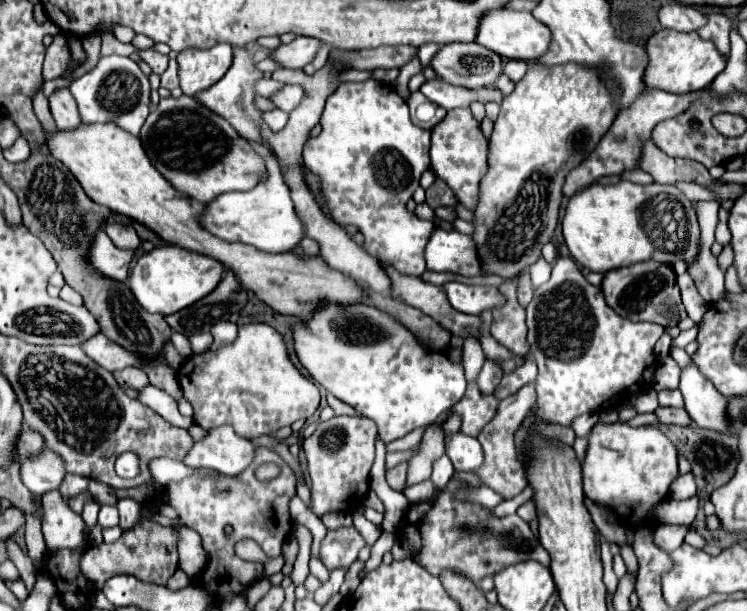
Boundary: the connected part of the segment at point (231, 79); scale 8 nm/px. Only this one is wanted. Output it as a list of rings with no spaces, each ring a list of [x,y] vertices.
[[[235,48],[233,52],[233,64],[229,68],[229,72],[211,88],[201,92],[201,104],[205,104],[205,108],[209,108],[211,112],[217,112],[217,116],[225,116],[225,120],[229,120],[229,124],[233,124],[233,128],[237,128],[237,132],[241,132],[241,136],[245,136],[247,140],[261,140],[259,136],[259,124],[261,124],[261,110],[257,110],[253,106],[253,84],[255,80],[259,80],[263,76],[263,72],[259,72],[253,62],[251,56],[245,48]]]

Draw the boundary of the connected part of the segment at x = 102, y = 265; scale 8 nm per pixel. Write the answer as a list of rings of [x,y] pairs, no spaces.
[[[99,230],[95,240],[91,242],[87,260],[91,264],[91,270],[95,270],[107,278],[125,282],[133,256],[135,256],[135,250],[117,248],[115,244],[111,244],[109,236],[103,230]]]

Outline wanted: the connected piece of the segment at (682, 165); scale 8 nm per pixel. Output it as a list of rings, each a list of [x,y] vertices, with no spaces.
[[[653,142],[645,144],[641,156],[641,170],[649,172],[655,178],[655,182],[661,184],[675,184],[683,180],[711,186],[711,176],[703,164],[693,162],[689,158],[671,158],[665,152],[661,152]]]

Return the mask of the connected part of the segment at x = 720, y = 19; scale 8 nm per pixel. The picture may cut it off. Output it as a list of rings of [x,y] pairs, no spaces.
[[[709,14],[707,26],[697,30],[697,34],[705,40],[713,40],[715,48],[723,54],[729,56],[729,32],[731,32],[731,20],[723,14]]]

